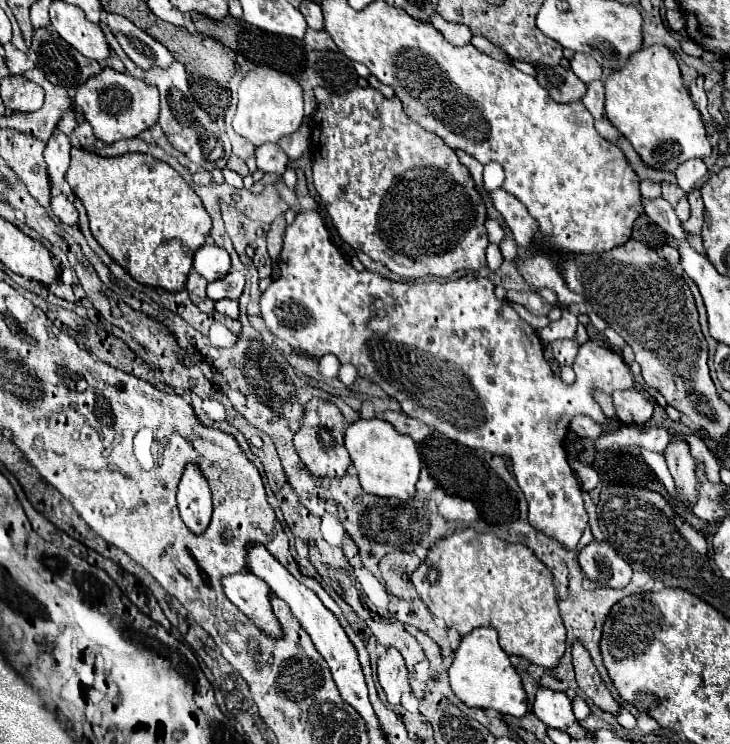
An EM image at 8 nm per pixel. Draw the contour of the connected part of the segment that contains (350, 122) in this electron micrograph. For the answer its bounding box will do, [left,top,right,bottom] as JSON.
[310,87,488,279]

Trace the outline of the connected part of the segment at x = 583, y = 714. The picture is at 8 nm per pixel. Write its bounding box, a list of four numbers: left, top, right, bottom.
[572,697,590,721]

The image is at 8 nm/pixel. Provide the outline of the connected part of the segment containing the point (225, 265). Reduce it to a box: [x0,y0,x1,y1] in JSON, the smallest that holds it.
[194,245,230,283]

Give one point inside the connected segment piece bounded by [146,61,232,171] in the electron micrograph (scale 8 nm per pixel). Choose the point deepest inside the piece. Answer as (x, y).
(188, 127)

